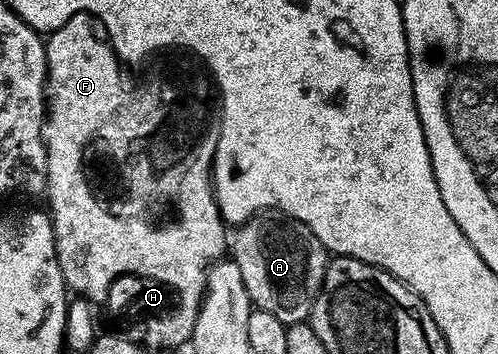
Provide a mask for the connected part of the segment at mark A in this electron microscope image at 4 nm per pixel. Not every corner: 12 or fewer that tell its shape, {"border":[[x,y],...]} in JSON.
{"border":[[253,215],[231,239],[250,304],[306,322],[330,260],[307,225]]}

